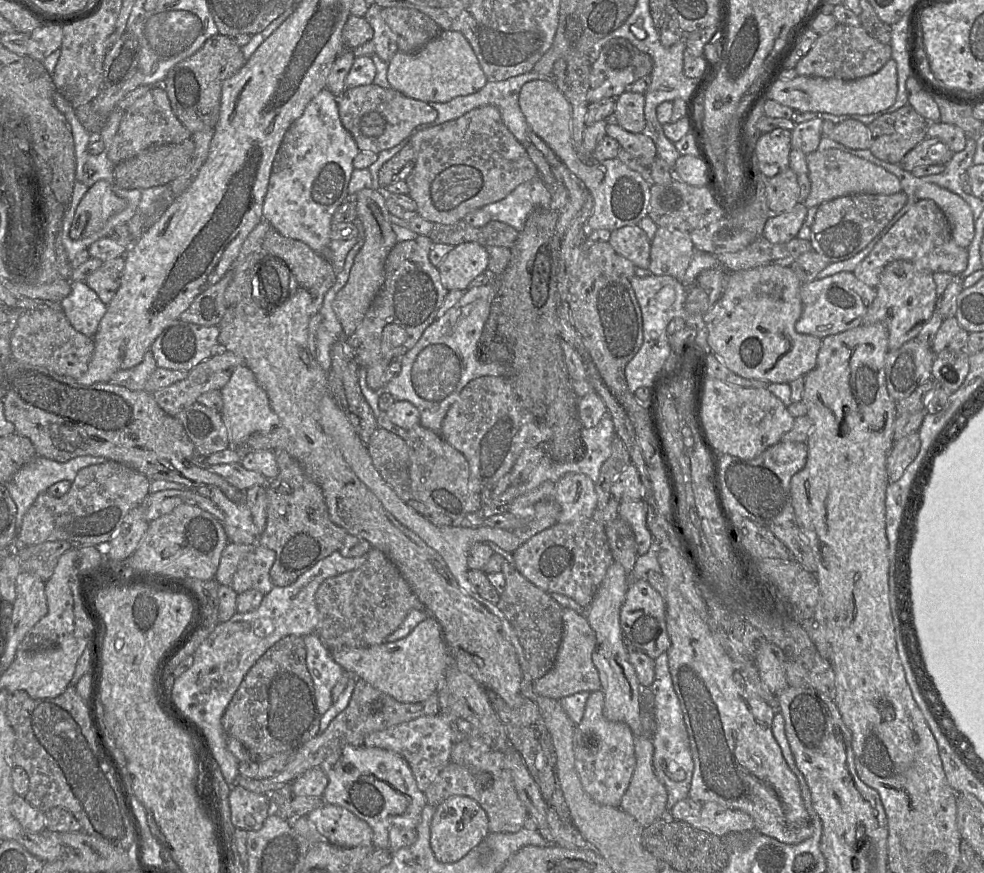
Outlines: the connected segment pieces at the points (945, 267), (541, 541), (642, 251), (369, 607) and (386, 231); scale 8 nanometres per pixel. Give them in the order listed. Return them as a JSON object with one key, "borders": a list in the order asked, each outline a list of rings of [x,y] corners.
{"borders":[[[[932,200],[916,201],[888,230],[872,251],[856,266],[854,276],[866,285],[876,288],[885,265],[894,260],[906,260],[917,267],[934,272],[962,275],[968,264],[968,249],[958,246],[951,234],[950,224],[943,211]]],[[[580,519],[569,523],[556,523],[534,535],[514,553],[515,568],[531,583],[544,592],[559,593],[588,607],[613,557],[603,525],[593,519]]],[[[629,225],[611,231],[608,242],[616,253],[636,267],[649,268],[652,241],[639,226]]],[[[371,548],[367,553],[366,562],[358,569],[345,572],[335,577],[324,580],[315,594],[315,602],[318,609],[318,624],[315,630],[315,634],[319,637],[323,645],[329,650],[342,649],[342,648],[366,648],[386,642],[387,637],[392,634],[405,620],[408,613],[413,609],[412,607],[412,595],[413,591],[409,584],[400,573],[398,568],[390,561],[390,559],[380,550]]],[[[362,189],[356,193],[357,219],[365,231],[364,244],[354,259],[346,285],[337,293],[332,307],[341,323],[344,338],[350,337],[362,322],[374,298],[381,289],[387,256],[396,245],[397,238],[390,221],[390,213],[386,208],[386,195],[375,189]]]]}

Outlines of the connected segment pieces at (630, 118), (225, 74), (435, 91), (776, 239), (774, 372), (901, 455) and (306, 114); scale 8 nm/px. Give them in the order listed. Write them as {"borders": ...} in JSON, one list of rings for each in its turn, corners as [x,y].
{"borders":[[[[625,91],[616,98],[613,121],[633,134],[645,132],[645,96]]],[[[218,33],[210,37],[195,54],[168,72],[161,86],[168,95],[174,114],[192,134],[215,128],[220,113],[222,85],[245,63],[241,47],[231,37]]],[[[441,31],[436,38],[415,52],[397,51],[389,63],[387,79],[394,90],[426,103],[445,103],[459,96],[474,94],[488,82],[471,45],[457,31]]],[[[797,203],[790,211],[772,215],[767,220],[762,236],[773,244],[782,244],[797,237],[802,227],[808,208],[803,203]]],[[[767,265],[728,273],[722,296],[703,316],[711,352],[746,379],[790,383],[805,376],[816,365],[822,339],[795,330],[803,311],[801,285],[790,266]]],[[[918,431],[912,432],[893,442],[886,461],[888,482],[897,481],[908,465],[915,459],[920,449]]],[[[327,88],[320,91],[306,106],[302,116],[287,130],[275,156],[263,204],[263,219],[283,237],[298,240],[330,262],[329,250],[332,217],[348,195],[354,170],[353,160],[360,150],[353,136],[341,123],[338,97]]]]}

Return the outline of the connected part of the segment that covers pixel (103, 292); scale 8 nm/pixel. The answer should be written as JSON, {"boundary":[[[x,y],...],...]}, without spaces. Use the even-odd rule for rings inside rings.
{"boundary":[[[125,256],[105,261],[85,283],[108,305],[116,294],[125,268]]]}

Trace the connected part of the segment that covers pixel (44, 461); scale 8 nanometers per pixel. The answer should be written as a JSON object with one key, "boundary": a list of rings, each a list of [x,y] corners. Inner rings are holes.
{"boundary":[[[36,456],[21,467],[12,478],[5,483],[12,500],[16,505],[16,535],[24,515],[37,497],[48,488],[63,480],[72,482],[78,471],[90,465],[108,461],[104,457],[79,456],[67,462],[57,462],[42,456]]]}

